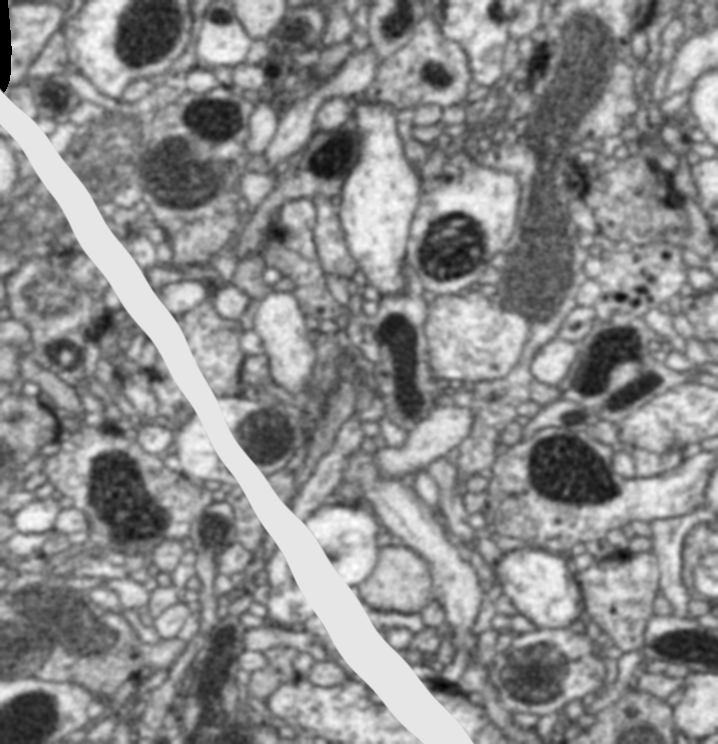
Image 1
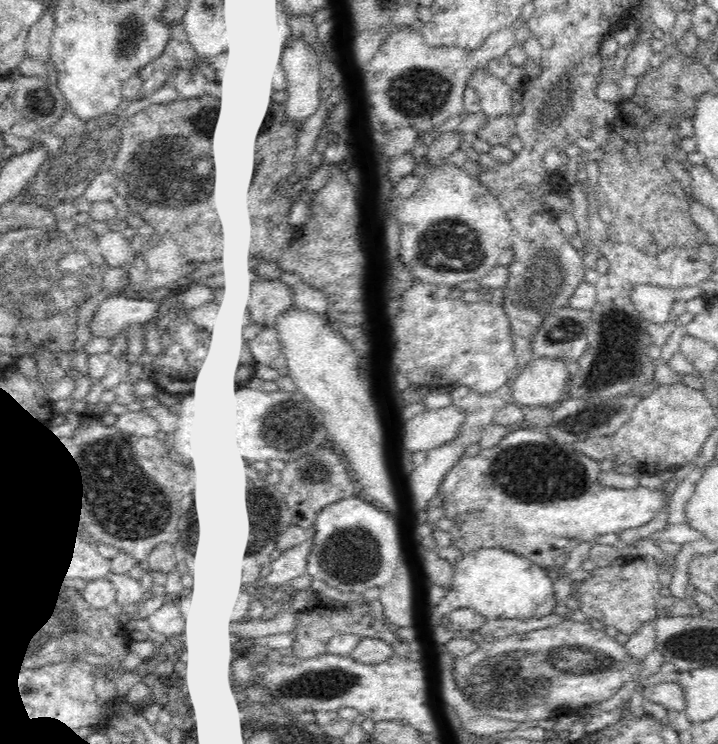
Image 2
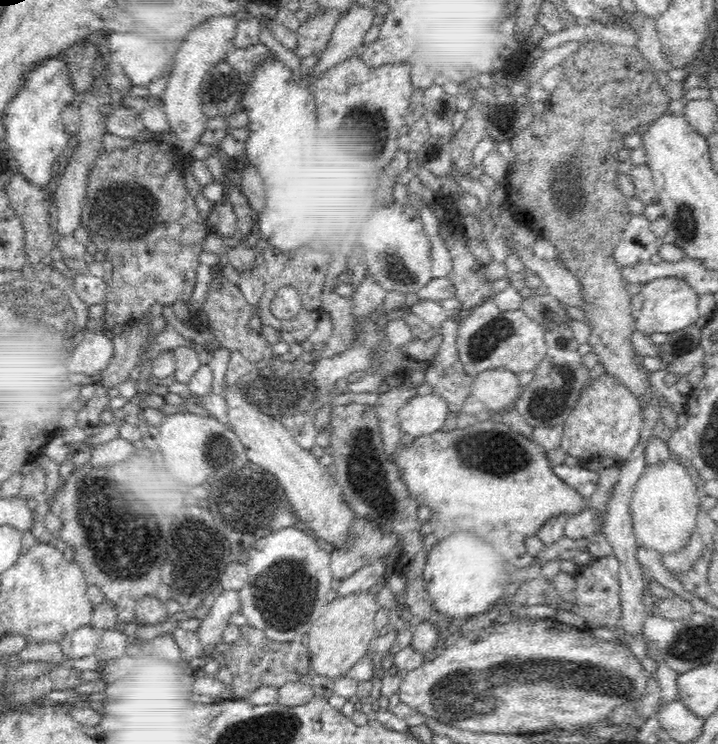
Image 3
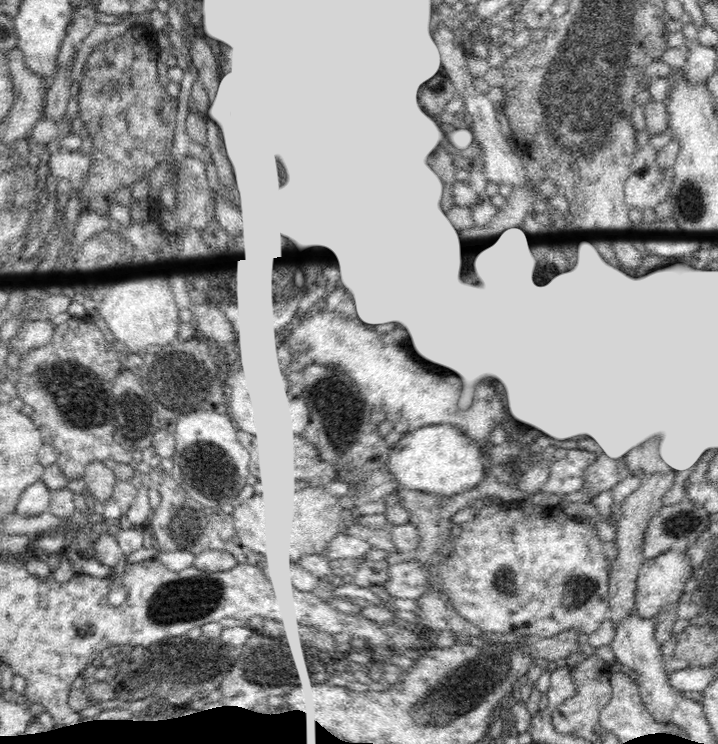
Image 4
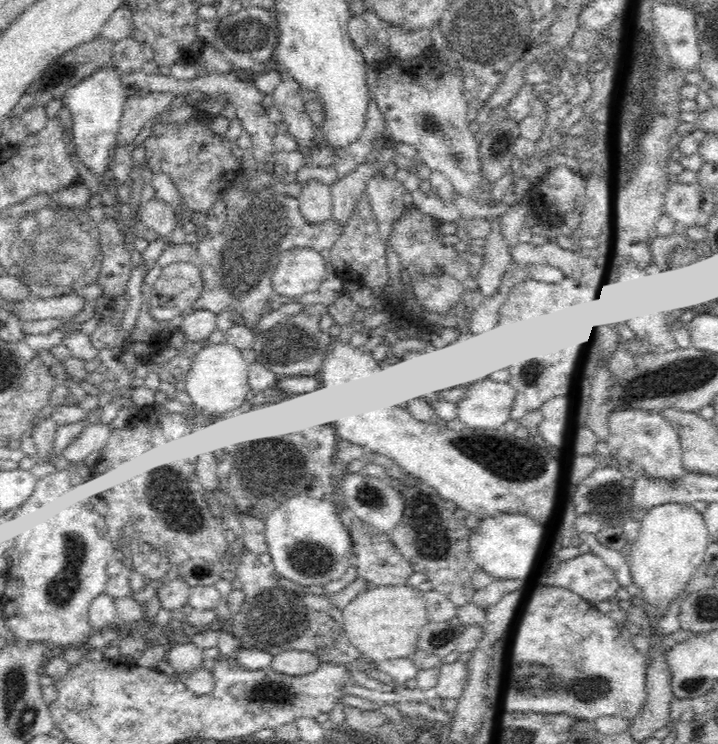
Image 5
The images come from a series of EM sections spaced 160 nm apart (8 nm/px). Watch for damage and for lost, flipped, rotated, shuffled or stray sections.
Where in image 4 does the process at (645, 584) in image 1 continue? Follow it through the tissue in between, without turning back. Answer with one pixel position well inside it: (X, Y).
(608, 470)

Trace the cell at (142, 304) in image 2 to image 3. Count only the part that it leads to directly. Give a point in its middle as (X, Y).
(92, 357)

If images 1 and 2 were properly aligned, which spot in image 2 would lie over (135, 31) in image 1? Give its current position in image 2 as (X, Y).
(125, 36)

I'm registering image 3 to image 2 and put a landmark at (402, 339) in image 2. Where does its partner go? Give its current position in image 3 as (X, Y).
(369, 355)

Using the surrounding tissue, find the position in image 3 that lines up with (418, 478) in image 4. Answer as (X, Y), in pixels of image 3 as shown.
(438, 573)

